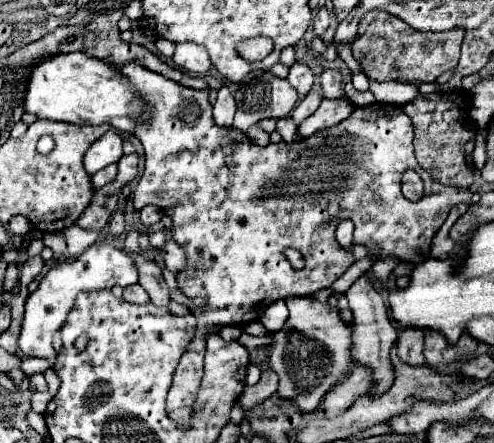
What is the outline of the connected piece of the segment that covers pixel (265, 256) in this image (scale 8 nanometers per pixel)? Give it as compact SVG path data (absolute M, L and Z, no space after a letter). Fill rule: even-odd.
M128 63L120 67L120 71L142 93L148 105L152 105L152 121L136 129L136 137L142 141L146 153L146 167L136 185L134 209L140 211L146 205L156 205L172 219L172 239L186 253L186 267L176 275L178 287L190 299L202 297L208 301L204 309L190 309L198 319L196 337L182 355L168 393L168 413L176 423L186 423L188 417L192 417L192 403L200 389L204 369L204 343L210 333L216 333L224 325L248 325L256 321L276 299L328 289L352 265L352 253L340 247L334 237L336 225L342 219L354 221L352 243L366 245L370 255L392 255L398 261L418 265L428 259L432 237L446 221L450 209L472 197L468 189L438 185L428 171L418 167L412 149L412 121L398 105L372 103L368 107L358 107L342 123L318 131L308 139L258 147L238 129L226 129L214 123L208 91L184 87L136 63ZM404 169L416 169L424 181L424 197L416 203L404 199L400 191ZM286 247L302 251L306 261L302 271L292 269L288 259L284 259L282 251Z

